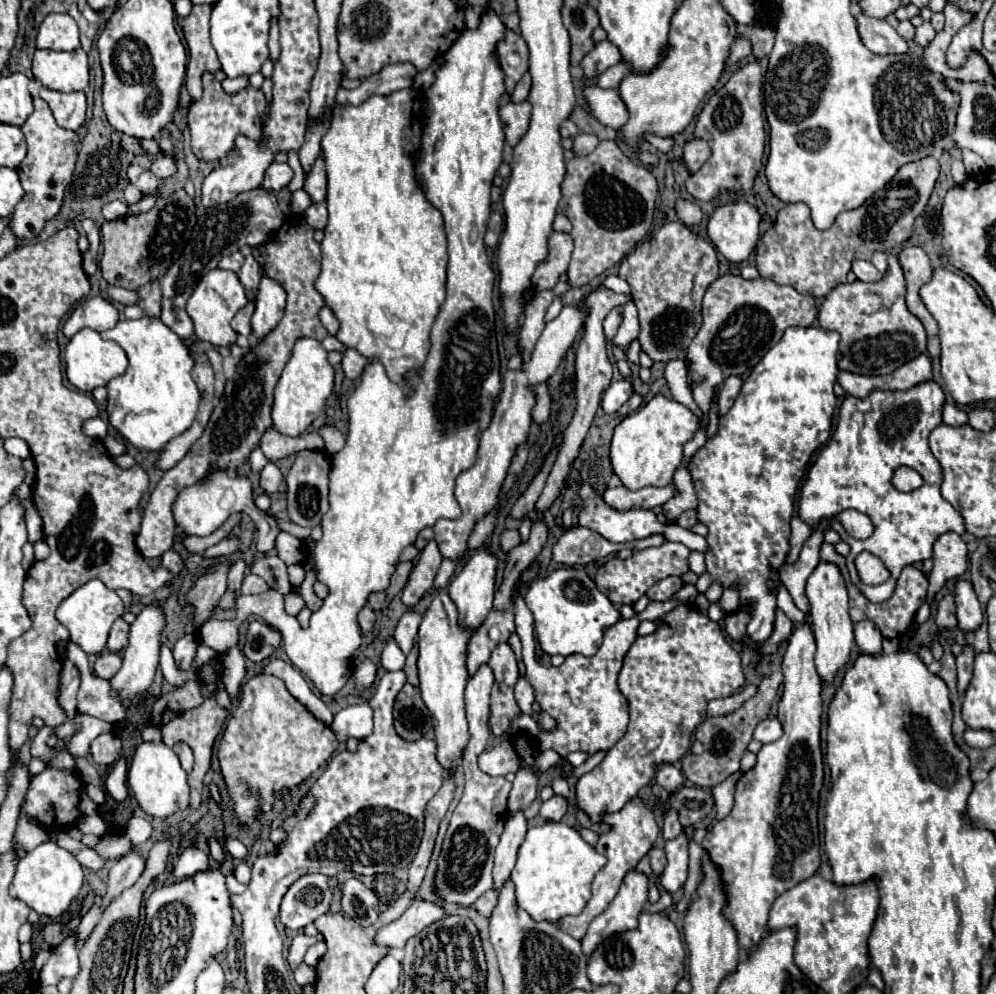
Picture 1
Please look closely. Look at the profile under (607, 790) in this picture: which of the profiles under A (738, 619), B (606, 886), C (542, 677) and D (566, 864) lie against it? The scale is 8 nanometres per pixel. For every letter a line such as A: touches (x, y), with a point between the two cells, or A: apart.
A: touches (724, 631)
B: touches (617, 810)
C: touches (624, 696)
D: apart

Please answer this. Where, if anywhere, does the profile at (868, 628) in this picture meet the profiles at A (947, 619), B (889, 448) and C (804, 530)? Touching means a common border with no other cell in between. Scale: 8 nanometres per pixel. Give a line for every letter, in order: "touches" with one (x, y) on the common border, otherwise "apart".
A: apart
B: apart
C: apart

